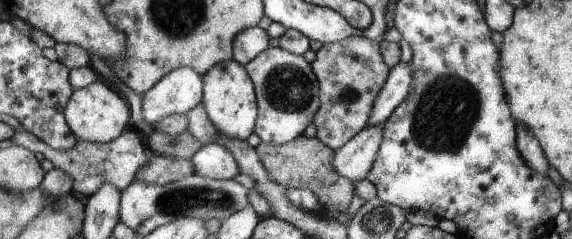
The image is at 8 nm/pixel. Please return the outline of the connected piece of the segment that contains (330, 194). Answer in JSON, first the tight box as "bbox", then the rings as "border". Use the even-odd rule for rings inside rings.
{"bbox":[256,134,355,212],"border":[[[304,134],[297,136],[295,140],[290,140],[282,145],[267,144],[261,141],[256,148],[257,156],[261,164],[265,166],[269,176],[287,189],[309,189],[315,196],[319,197],[321,206],[324,206],[325,212],[345,212],[353,200],[355,194],[355,184],[343,176],[339,176],[333,170],[333,156],[336,152],[325,146],[316,136],[307,138]]]}

